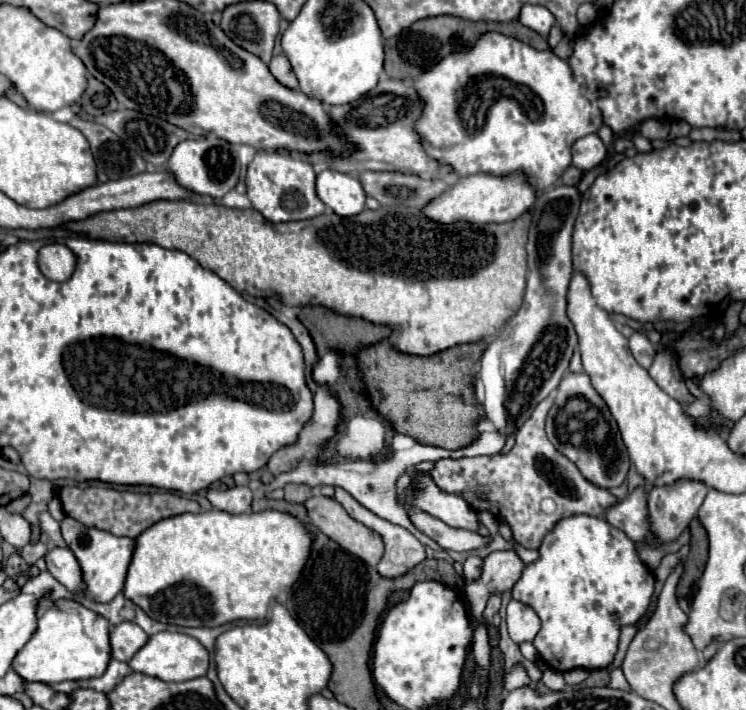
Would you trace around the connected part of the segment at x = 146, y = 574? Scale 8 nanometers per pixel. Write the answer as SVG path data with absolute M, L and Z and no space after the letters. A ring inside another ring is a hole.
M212 508L198 514L178 514L156 522L138 536L124 594L150 618L166 624L214 628L234 620L262 620L276 596L296 584L308 562L312 542L312 532L288 512L262 510L250 514L228 514Z

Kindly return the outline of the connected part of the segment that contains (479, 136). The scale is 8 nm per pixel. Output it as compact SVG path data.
M488 32L484 36L478 38L476 46L470 48L468 52L458 52L458 54L450 54L446 56L444 60L440 60L434 68L426 70L418 80L416 80L416 90L418 94L422 96L422 100L426 102L426 108L422 110L422 116L418 120L418 132L422 136L422 144L426 148L426 152L440 160L442 164L450 164L454 166L456 174L458 176L468 176L468 174L476 174L476 172L492 172L496 176L500 174L508 174L508 172L514 172L514 170L524 170L528 176L530 176L530 182L536 184L540 190L546 190L550 188L560 176L562 172L570 166L570 146L574 144L574 140L586 136L586 134L592 134L592 132L598 132L600 126L602 126L602 112L600 108L594 104L594 100L602 98L604 96L604 90L590 90L582 84L578 84L574 80L574 74L572 74L572 68L568 66L566 60L560 60L552 50L534 50L532 46L528 44L522 44L518 42L516 38L508 38L504 34L496 34L496 32Z

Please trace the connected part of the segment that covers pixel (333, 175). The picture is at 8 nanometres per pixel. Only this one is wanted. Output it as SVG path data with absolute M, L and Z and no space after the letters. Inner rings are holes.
M330 168L322 170L316 176L316 194L338 216L356 216L364 210L366 192L360 180L352 174L336 172Z

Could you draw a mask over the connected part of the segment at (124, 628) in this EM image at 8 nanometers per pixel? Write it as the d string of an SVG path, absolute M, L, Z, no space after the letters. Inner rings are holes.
M122 622L114 626L110 634L110 644L112 644L112 658L130 662L132 656L146 644L148 634L134 622Z

